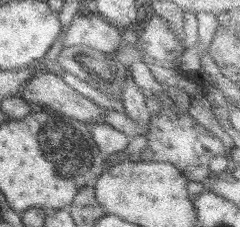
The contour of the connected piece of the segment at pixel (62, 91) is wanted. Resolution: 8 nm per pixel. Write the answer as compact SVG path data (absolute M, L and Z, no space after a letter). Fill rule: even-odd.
M38 72L36 76L32 76L30 80L24 82L24 88L16 94L17 98L24 100L26 103L39 105L42 108L52 110L58 114L66 115L71 119L80 121L81 123L104 123L104 108L98 107L98 104L94 103L90 99L82 95L78 95L74 89L70 89L62 78L55 74L48 72Z

